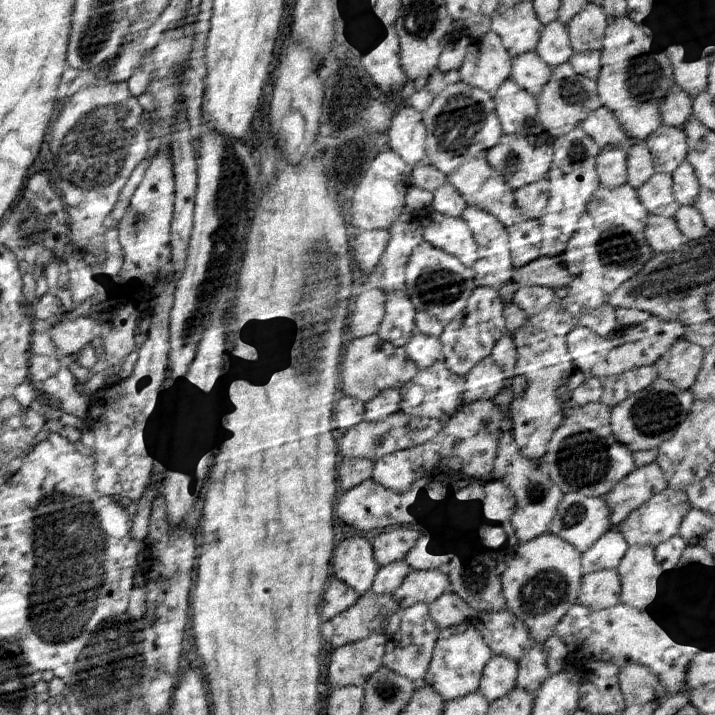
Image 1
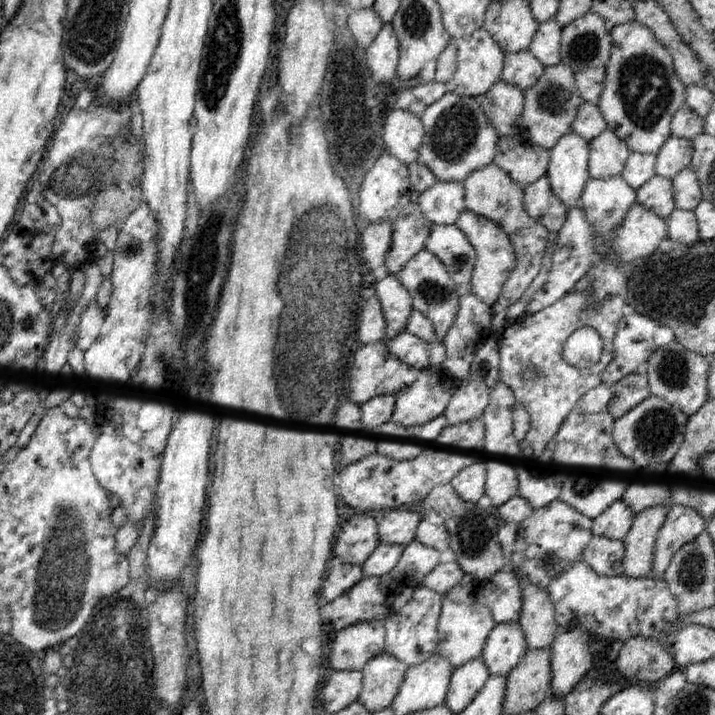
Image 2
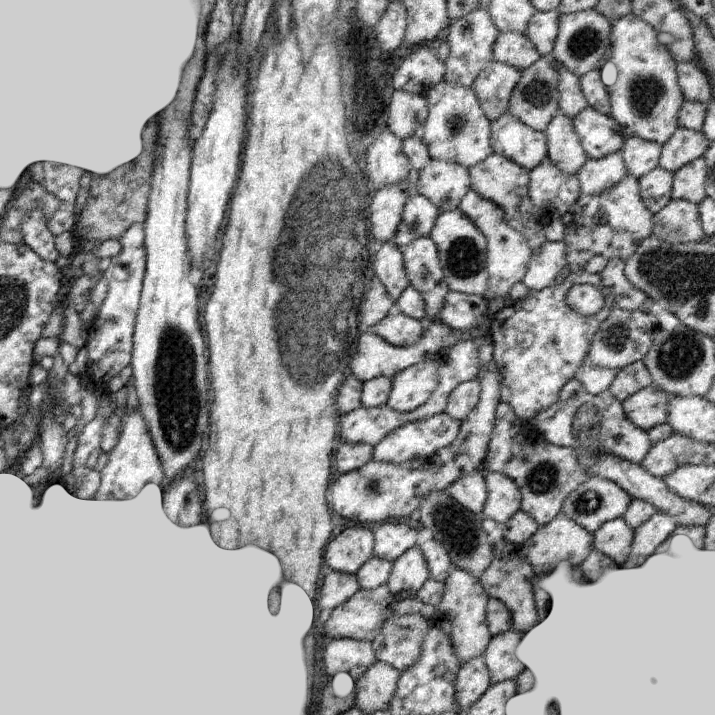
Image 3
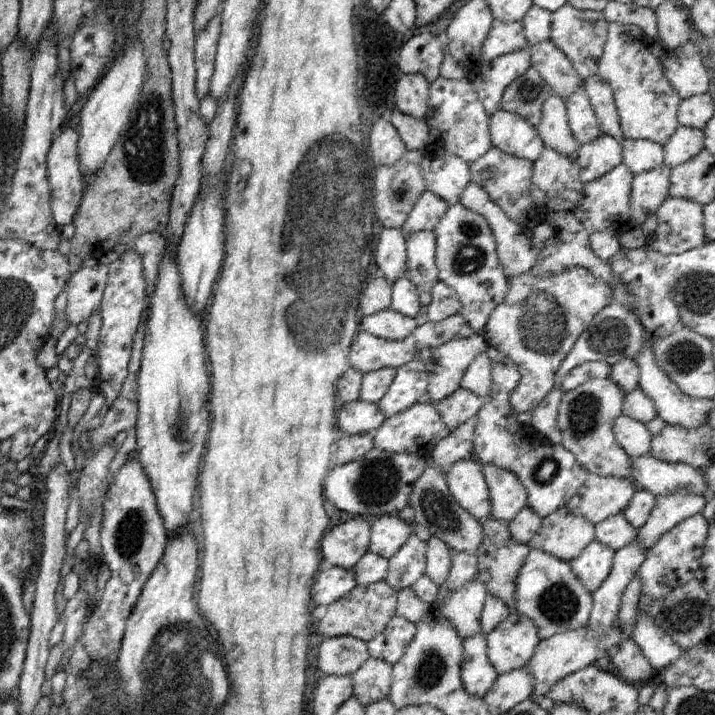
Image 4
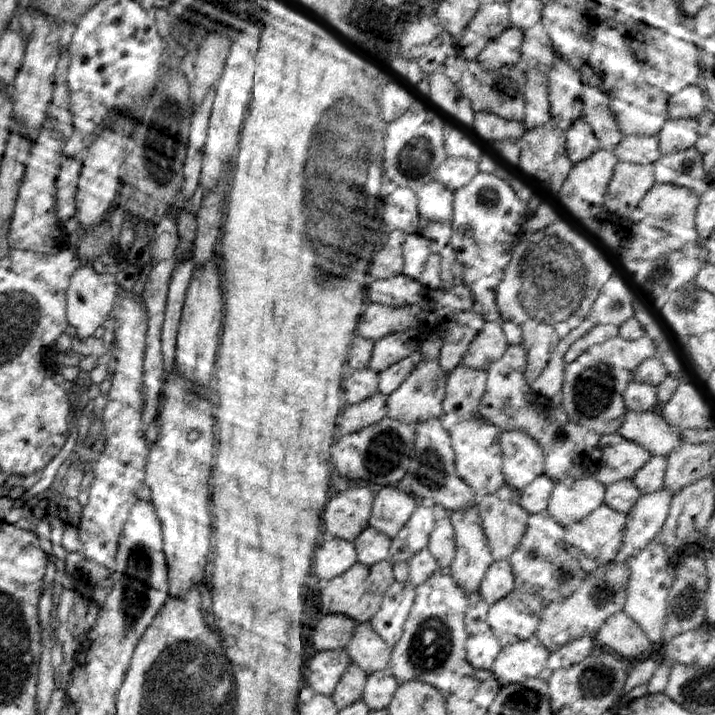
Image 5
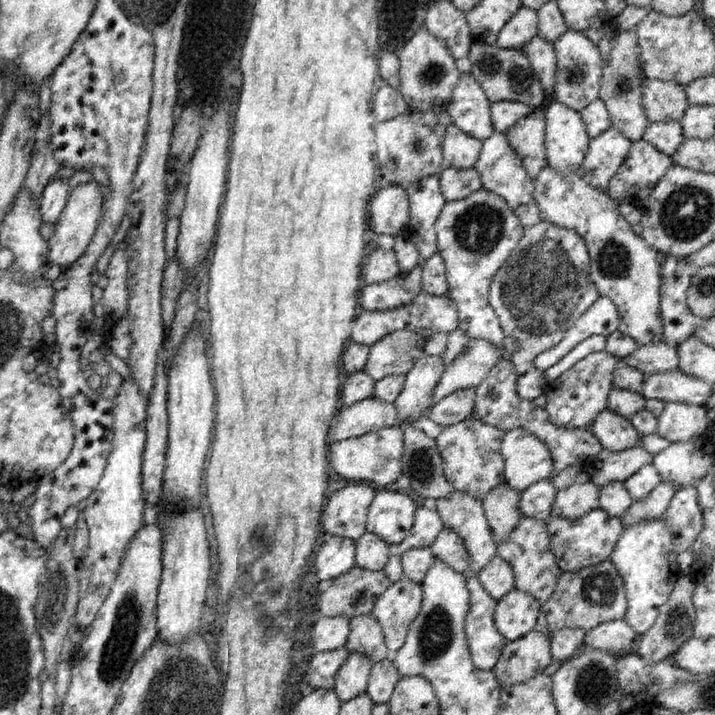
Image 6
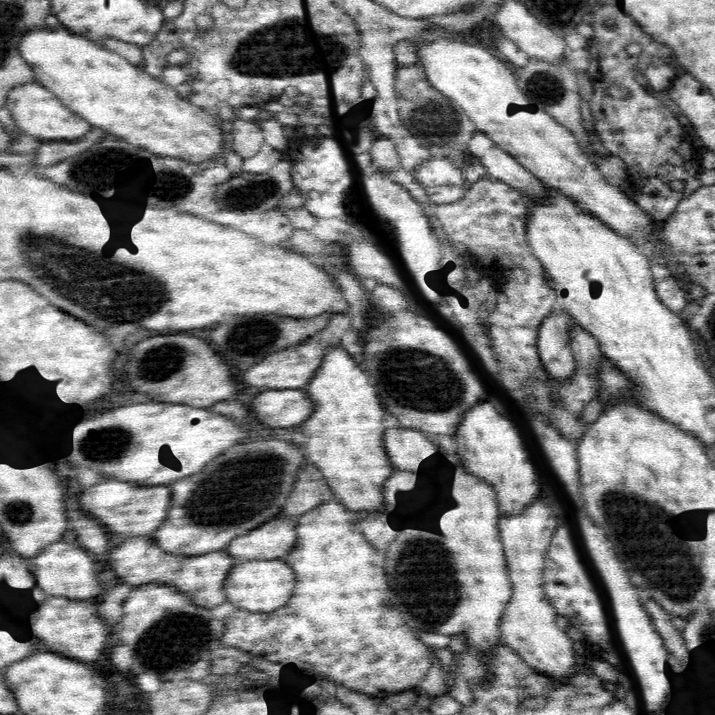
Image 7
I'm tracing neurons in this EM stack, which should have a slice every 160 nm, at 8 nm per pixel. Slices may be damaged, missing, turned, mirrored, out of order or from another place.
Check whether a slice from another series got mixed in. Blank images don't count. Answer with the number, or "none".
7

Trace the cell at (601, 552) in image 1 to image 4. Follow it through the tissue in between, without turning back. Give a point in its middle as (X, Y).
(617, 532)

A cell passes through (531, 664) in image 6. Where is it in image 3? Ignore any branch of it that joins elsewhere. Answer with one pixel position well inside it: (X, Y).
(495, 709)

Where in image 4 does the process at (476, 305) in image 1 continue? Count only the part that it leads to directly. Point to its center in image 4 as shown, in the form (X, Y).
(446, 304)

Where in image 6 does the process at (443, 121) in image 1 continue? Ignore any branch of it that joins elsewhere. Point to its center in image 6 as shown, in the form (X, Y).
(470, 110)

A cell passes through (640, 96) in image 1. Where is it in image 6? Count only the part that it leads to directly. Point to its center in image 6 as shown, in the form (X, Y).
(664, 103)

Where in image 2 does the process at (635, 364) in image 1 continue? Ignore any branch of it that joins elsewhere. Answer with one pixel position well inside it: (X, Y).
(582, 350)

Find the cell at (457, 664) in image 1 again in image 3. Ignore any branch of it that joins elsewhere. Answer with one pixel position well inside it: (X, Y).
(463, 608)

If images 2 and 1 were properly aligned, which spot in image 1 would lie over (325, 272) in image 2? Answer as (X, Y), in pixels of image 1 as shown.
(327, 261)

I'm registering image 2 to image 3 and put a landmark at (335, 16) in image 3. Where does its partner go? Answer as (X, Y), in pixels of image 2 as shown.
(334, 23)

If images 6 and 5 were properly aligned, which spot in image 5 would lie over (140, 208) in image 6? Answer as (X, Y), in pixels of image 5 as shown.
(150, 203)

